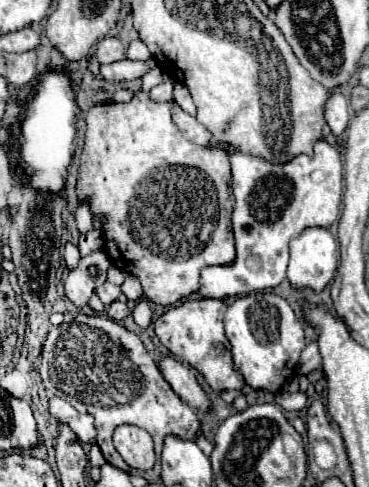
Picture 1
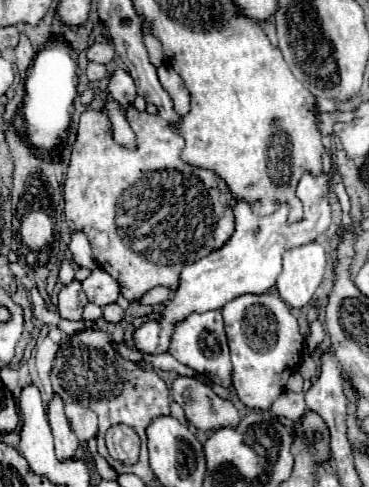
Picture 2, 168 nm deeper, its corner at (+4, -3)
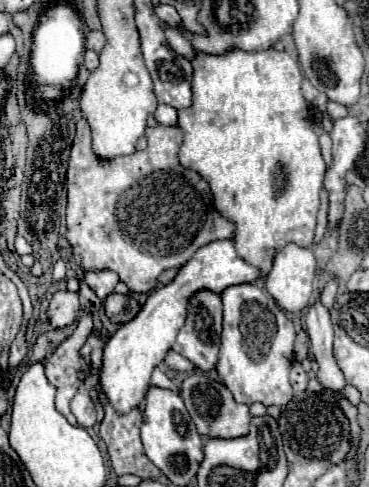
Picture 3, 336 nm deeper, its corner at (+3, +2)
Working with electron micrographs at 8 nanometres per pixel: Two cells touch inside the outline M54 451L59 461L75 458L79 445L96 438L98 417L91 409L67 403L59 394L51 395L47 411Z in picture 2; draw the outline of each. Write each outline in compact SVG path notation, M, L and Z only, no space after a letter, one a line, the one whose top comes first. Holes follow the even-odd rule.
M59 394L51 395L47 414L54 440L54 451L58 460L66 461L68 458L75 458L80 442L65 416L64 401Z
M64 402L64 412L80 444L85 446L89 440L96 438L98 417L91 409L73 402Z

